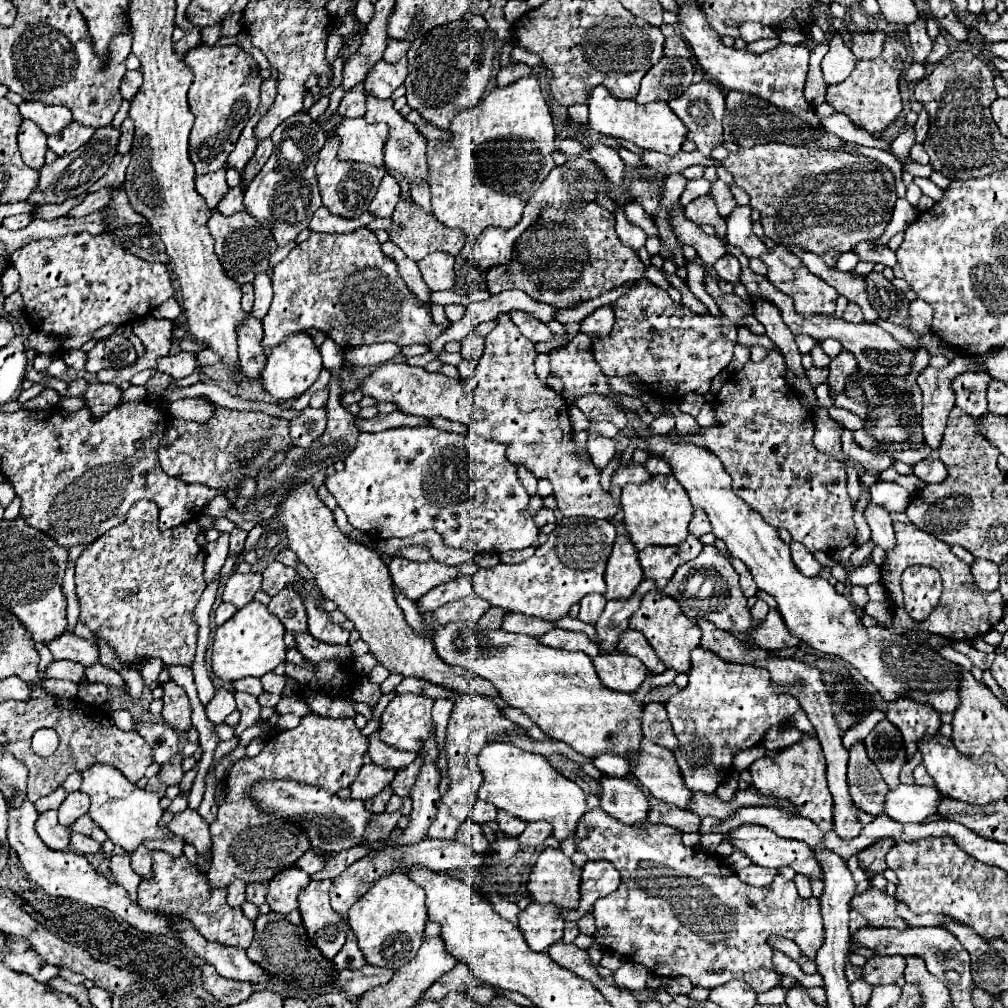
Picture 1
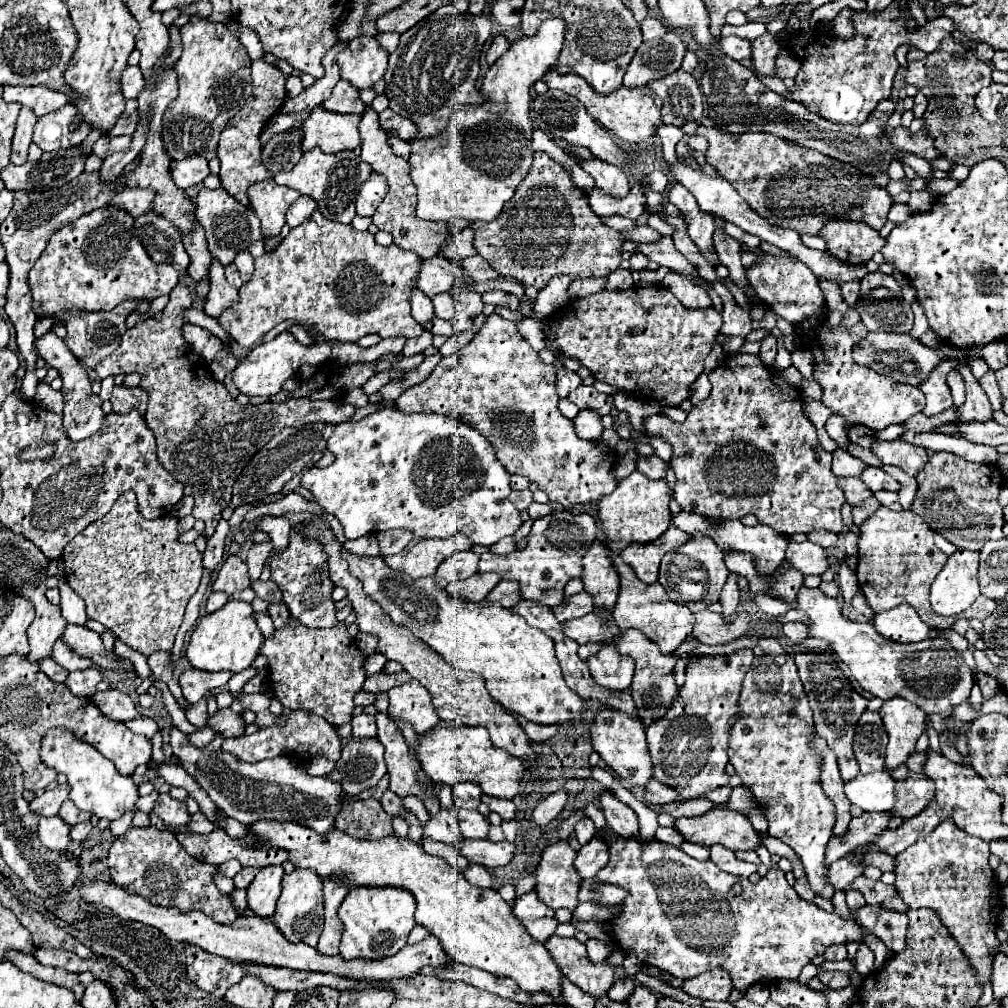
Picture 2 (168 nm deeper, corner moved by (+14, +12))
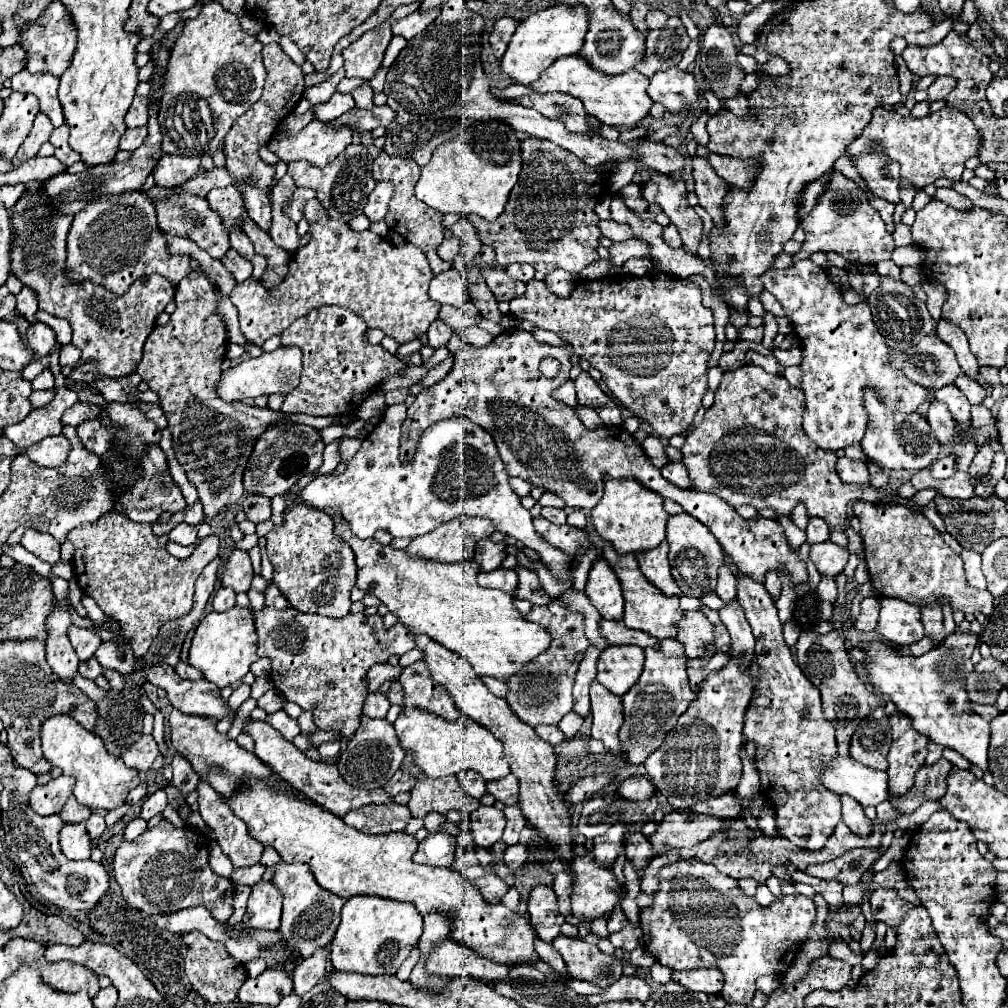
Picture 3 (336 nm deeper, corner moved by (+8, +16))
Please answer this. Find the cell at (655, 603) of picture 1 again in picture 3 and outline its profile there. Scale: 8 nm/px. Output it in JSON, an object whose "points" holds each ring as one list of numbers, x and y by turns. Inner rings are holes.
{"points":[[605,542,601,556,613,566,615,576,621,582,621,590,623,590,623,598,625,598,625,616,623,622,627,628,633,630,643,630,659,640,663,638,675,638,675,624,683,618,683,610,679,608,679,598,673,596,665,596,661,590,657,590,653,584,647,582,647,578,641,574,639,566,637,566,637,558,635,554,617,554,611,544]]}

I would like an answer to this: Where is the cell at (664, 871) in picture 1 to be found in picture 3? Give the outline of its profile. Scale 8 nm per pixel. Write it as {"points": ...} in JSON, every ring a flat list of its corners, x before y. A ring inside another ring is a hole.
{"points":[[679,860,671,866,665,866,659,872,661,890,653,894,655,906,641,910,641,928,643,944,655,956,661,966,673,970,693,970,693,968,719,968,725,976,721,998,727,1004,751,1004,751,998,757,990,755,980,761,974,785,974,791,966,791,960,799,952,801,944,807,940,807,932,815,920,815,904,805,896,783,896,775,900,769,908,763,908,741,892,737,880,719,874,719,870,701,860]]}

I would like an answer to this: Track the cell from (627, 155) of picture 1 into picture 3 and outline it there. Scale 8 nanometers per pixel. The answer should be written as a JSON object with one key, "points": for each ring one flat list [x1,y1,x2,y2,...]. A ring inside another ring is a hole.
{"points":[[549,92,549,94,527,94,521,98,515,98,511,102,523,104,527,108,539,110,543,116,551,120,561,120,569,132,581,132,581,134,599,134,604,136,607,133,613,135,613,127,607,127,601,124,597,130,591,130,587,124,587,112,583,110,581,100,573,98,571,94,563,92]]}

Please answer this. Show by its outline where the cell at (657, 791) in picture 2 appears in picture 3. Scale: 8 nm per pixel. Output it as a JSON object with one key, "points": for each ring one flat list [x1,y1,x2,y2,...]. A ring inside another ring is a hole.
{"points":[[633,776,621,782,621,786,617,788,617,794,623,800,647,800,655,794,655,786,647,776]]}

